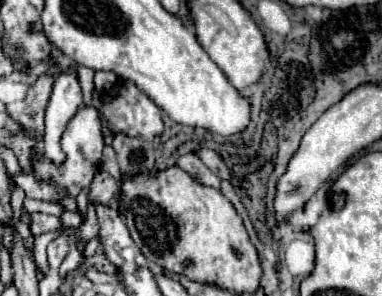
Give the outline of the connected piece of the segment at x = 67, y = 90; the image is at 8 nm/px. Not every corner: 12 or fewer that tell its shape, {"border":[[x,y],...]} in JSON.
{"border":[[62,73],[46,107],[44,159],[62,165],[60,137],[82,105],[74,75]]}

